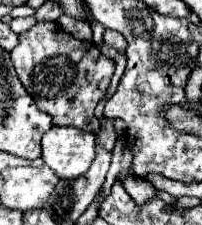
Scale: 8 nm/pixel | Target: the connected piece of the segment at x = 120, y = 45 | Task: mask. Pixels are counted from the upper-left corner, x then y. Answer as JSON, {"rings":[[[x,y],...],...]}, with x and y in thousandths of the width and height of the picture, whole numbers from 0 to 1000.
{"rings":[[[520,133],[520,160],[510,160],[510,169],[520,169],[520,196],[579,213],[589,231],[619,231],[629,178],[609,169],[609,151],[589,151],[589,142],[569,142],[569,133]]]}

